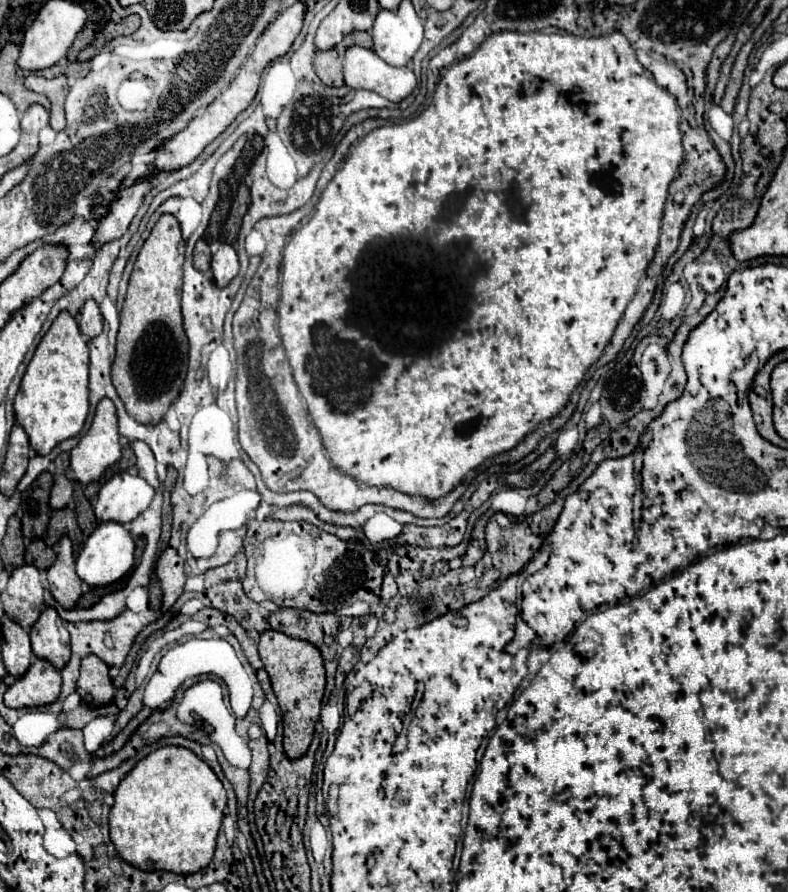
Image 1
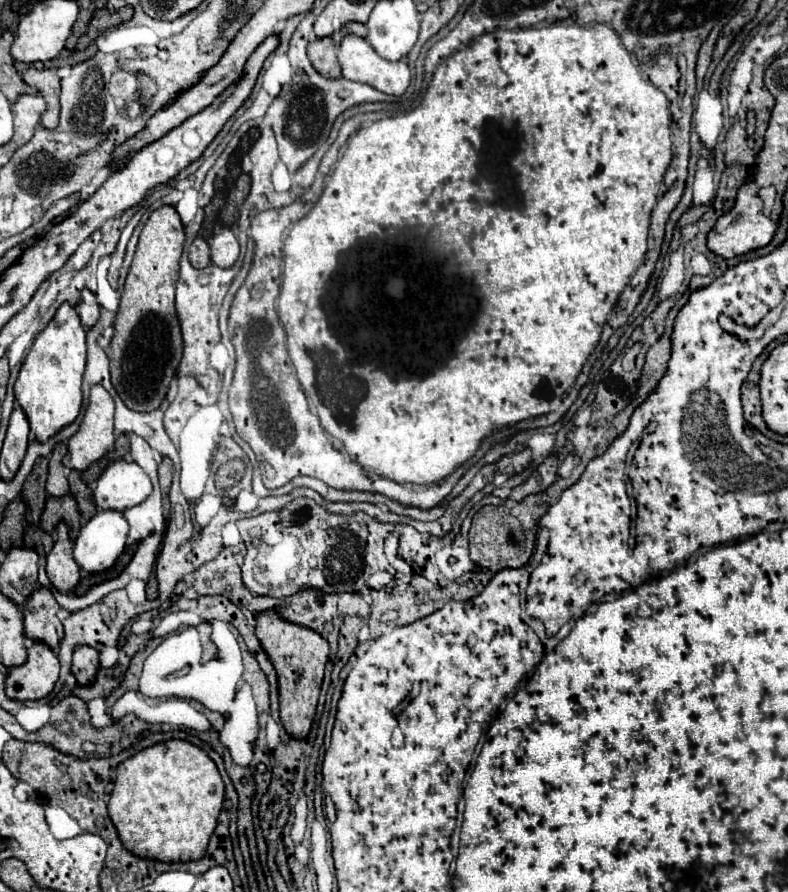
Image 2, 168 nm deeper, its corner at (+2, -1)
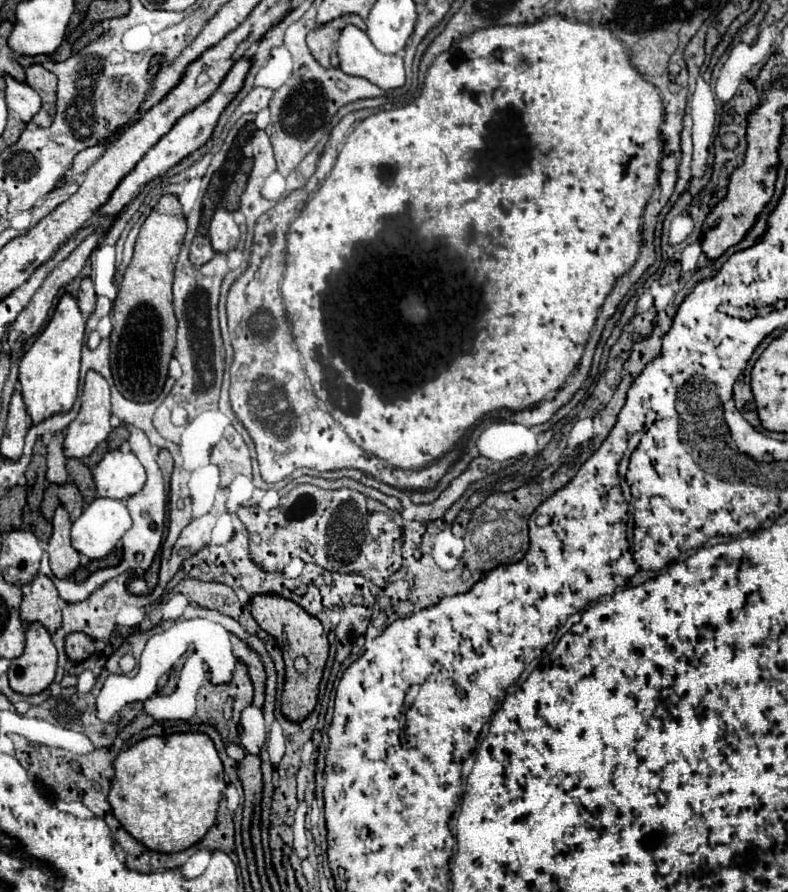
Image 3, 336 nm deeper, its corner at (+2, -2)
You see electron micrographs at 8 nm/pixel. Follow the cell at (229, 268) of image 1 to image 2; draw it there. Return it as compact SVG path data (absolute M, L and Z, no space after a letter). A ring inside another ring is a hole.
M221 228L211 240L211 262L227 268L233 266L239 256L239 242L231 228Z

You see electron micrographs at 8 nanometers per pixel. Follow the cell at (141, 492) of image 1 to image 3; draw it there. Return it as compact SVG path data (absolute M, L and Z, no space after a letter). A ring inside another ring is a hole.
M115 449L93 469L93 479L99 497L125 501L143 489L145 469L131 451Z

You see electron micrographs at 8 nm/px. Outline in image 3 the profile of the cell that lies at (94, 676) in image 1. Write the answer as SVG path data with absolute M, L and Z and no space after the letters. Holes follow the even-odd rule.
M71 633L65 641L65 653L73 663L81 663L95 653L93 639L89 639L85 633Z

